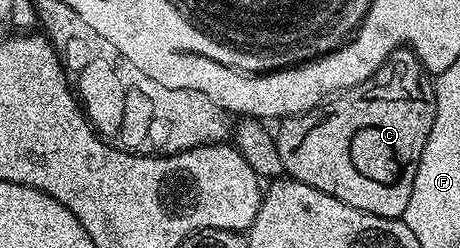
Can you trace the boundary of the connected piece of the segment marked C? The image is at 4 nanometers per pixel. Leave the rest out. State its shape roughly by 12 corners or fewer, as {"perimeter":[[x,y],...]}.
{"perimeter":[[407,47],[332,113],[285,117],[301,181],[403,218],[436,114]]}

